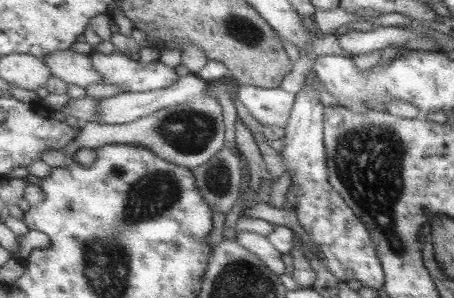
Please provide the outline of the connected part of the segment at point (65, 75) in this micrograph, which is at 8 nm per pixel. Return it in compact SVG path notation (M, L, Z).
M70 49L60 50L46 56L44 60L53 70L53 77L62 79L68 84L80 88L103 84L102 73L93 65L91 53L76 53Z

